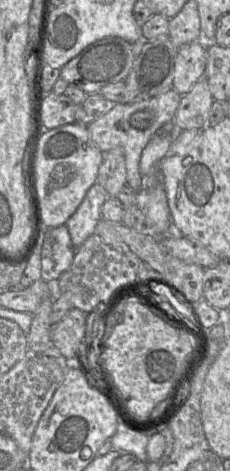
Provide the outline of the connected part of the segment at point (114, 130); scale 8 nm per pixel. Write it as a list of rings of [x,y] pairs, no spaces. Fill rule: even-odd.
[[[171,88],[150,99],[134,103],[115,104],[111,110],[87,125],[90,138],[100,151],[107,152],[114,148],[123,149],[126,182],[132,190],[137,192],[141,189],[142,176],[139,171],[139,164],[144,148],[159,130],[168,130],[169,126],[173,124],[181,97],[182,95]]]

